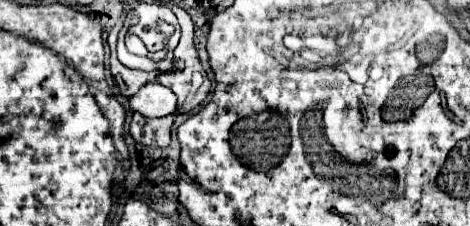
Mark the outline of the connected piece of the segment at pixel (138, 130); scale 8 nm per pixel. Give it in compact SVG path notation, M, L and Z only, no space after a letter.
M133 113L131 121L131 137L137 143L143 145L155 145L155 147L167 147L171 143L171 127L173 127L173 115L163 119L147 119L141 113Z

